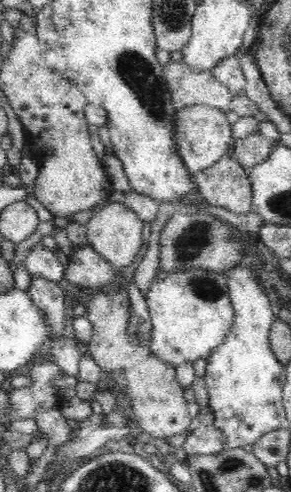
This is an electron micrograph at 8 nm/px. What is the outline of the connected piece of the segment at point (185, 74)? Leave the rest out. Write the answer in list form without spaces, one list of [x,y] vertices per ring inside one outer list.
[[[184,61],[164,66],[166,85],[172,93],[172,105],[182,109],[191,105],[210,105],[228,113],[231,91],[211,71],[193,71]]]

